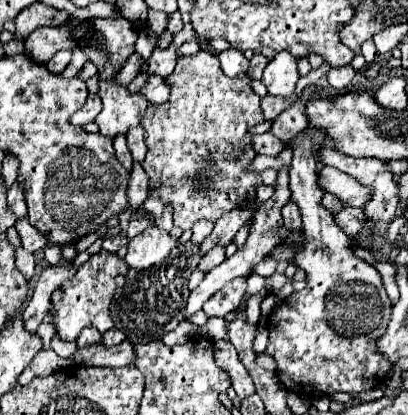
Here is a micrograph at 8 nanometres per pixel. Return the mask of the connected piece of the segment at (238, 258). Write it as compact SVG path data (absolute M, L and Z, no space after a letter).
M282 169L278 171L278 181L274 185L274 195L256 211L254 215L254 225L250 227L250 235L248 235L248 241L242 249L238 249L230 259L226 259L222 265L214 267L214 271L208 271L208 275L204 277L204 281L190 293L188 297L188 303L186 303L186 313L188 315L194 315L196 311L202 309L202 305L216 293L220 291L228 281L232 281L234 277L248 277L252 273L252 269L266 257L266 251L270 251L270 247L274 247L274 227L276 225L282 225L282 215L280 215L280 209L282 205L290 199L290 189L288 189L288 169Z

